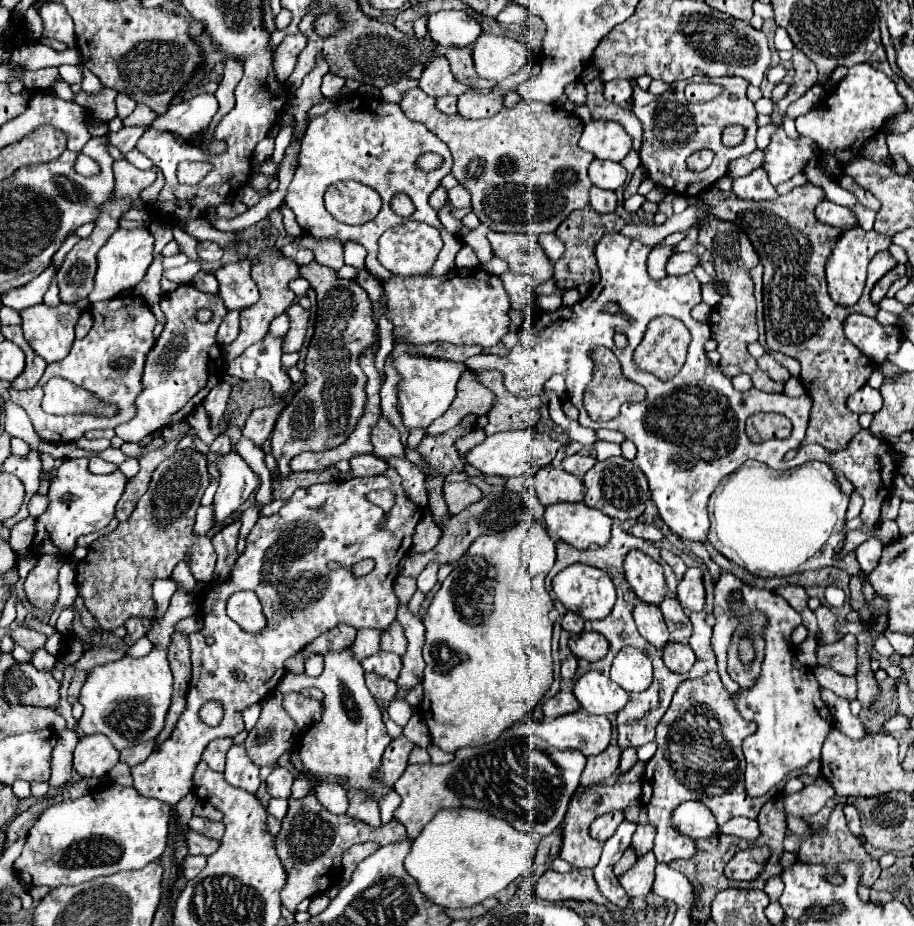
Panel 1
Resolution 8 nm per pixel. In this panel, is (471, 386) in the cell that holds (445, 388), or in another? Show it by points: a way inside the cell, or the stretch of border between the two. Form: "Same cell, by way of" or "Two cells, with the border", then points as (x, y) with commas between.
Two cells, with the border (426, 428), (452, 405), (456, 397), (458, 380), (467, 369)

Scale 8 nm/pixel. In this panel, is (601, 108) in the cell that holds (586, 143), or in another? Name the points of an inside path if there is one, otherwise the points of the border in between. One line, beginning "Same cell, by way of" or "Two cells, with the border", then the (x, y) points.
Two cells, with the border (593, 119), (615, 120), (616, 122), (619, 122), (622, 126), (624, 126), (624, 128), (628, 131), (628, 134), (632, 137), (633, 149)

